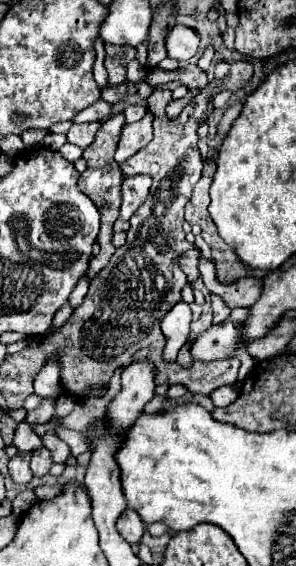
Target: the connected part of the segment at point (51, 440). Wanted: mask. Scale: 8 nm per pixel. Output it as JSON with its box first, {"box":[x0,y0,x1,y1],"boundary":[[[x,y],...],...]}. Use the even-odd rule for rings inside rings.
{"box":[42,432,70,464],"boundary":[[[48,432],[46,436],[42,436],[42,440],[44,440],[44,446],[52,452],[52,460],[58,464],[64,464],[66,458],[70,456],[68,444],[64,444],[60,438],[56,438],[54,432]]]}

